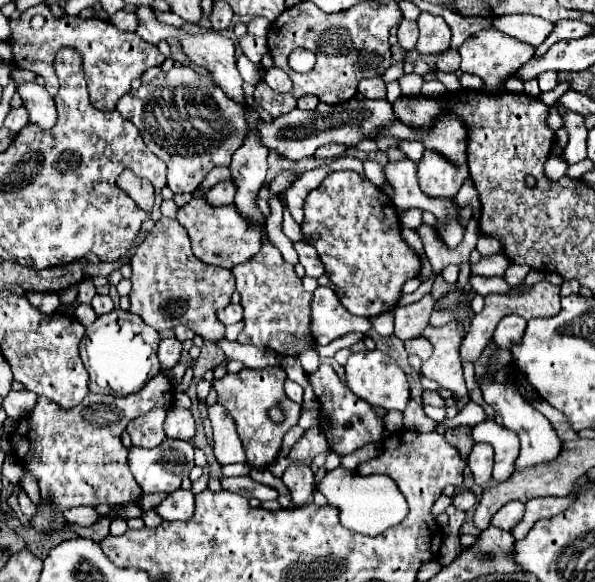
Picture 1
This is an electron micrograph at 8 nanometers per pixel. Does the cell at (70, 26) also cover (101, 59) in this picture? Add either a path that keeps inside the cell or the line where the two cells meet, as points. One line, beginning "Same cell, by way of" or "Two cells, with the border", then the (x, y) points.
Same cell, by way of (92, 55)

